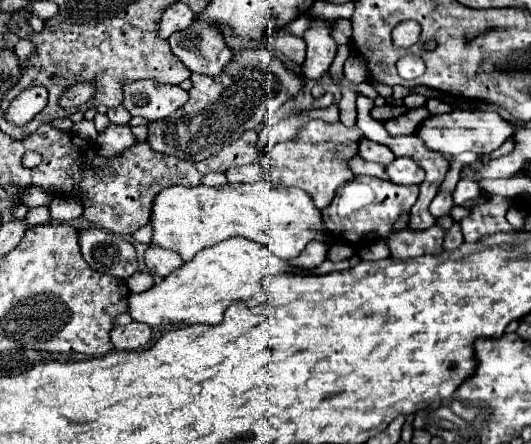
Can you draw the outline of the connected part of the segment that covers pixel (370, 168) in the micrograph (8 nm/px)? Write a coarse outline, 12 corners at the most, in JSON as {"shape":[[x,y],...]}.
{"shape":[[355,157],[351,169],[355,175],[373,175],[389,181],[385,167]]}

